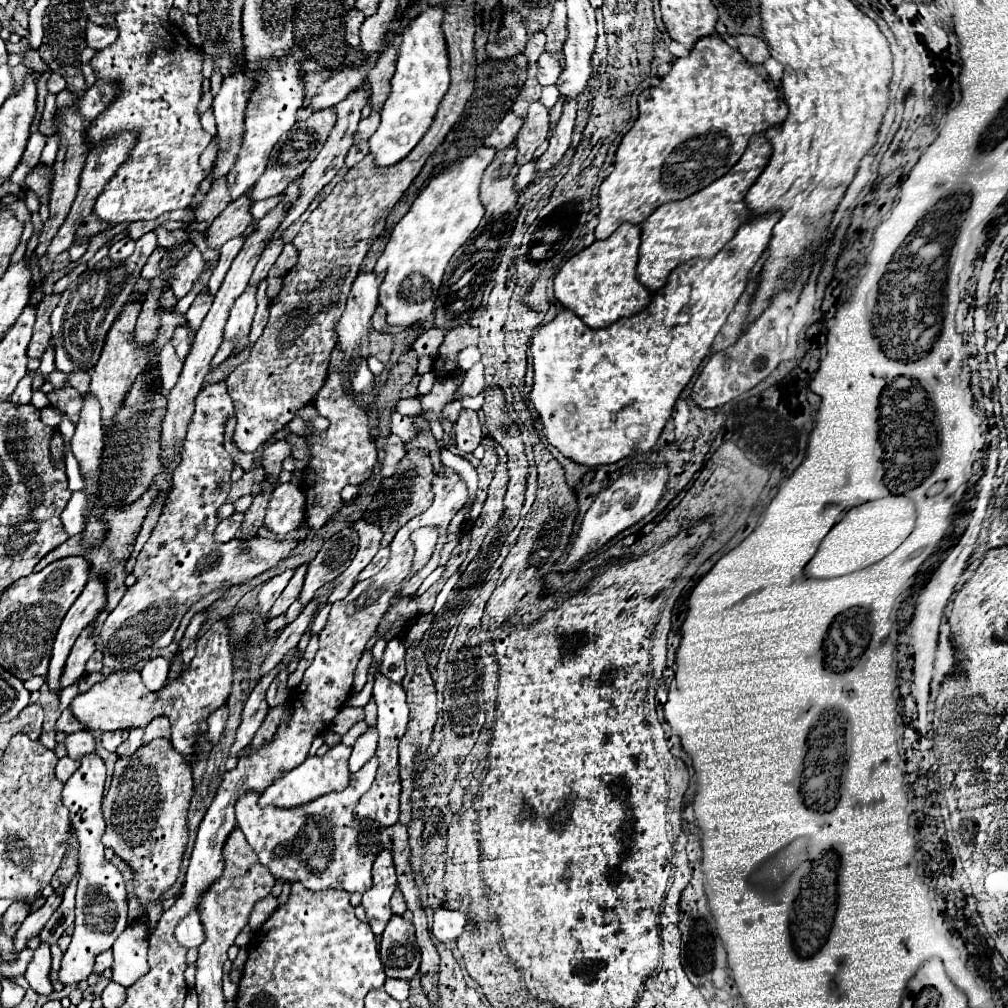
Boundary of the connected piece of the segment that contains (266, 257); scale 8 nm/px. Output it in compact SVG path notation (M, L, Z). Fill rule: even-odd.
M281 239L273 241L269 247L265 247L265 251L261 253L261 257L259 257L257 265L255 265L255 271L253 271L251 279L249 279L249 287L255 287L261 279L265 279L265 277L267 277L267 273L269 273L271 265L275 263L277 255L281 253L281 247L283 247L283 241L281 241Z

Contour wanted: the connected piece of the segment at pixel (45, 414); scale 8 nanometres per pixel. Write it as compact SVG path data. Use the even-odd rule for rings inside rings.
M45 407L45 409L41 409L39 413L41 413L43 423L49 425L49 427L57 427L59 421L61 421L61 413L59 413L57 409L53 409L53 407Z

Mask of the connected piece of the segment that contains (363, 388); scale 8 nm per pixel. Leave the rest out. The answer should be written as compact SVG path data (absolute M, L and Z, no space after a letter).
M365 361L357 363L357 369L355 369L355 375L353 375L351 387L353 387L355 395L369 395L369 393L373 393L375 377L373 377L373 373L369 371L369 367L367 367Z

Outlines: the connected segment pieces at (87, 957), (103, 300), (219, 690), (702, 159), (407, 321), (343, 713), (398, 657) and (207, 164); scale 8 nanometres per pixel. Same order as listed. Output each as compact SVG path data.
M87 753L81 759L79 769L69 777L63 787L61 803L69 809L71 827L79 841L79 881L77 881L77 903L75 903L75 931L69 949L61 959L59 981L63 985L81 983L93 971L95 957L109 949L113 941L127 927L127 891L121 871L105 859L101 837L105 833L105 821L101 813L105 785L105 763L97 753Z
M155 231L145 233L135 241L133 255L119 267L119 273L115 277L107 277L107 261L103 261L103 267L97 271L97 267L83 271L77 281L67 287L61 295L59 305L51 313L51 329L53 329L53 347L55 347L55 365L63 373L71 373L77 369L89 371L101 353L101 345L105 341L105 333L115 321L117 313L121 311L121 305L125 299L129 299L135 281L141 275L141 267L145 265L147 257L157 247L157 235Z
M217 619L199 639L197 639L197 653L187 665L187 669L175 681L167 683L159 691L149 691L142 682L137 671L121 671L111 673L97 681L89 691L79 693L69 709L77 717L81 725L89 731L115 731L115 729L131 729L131 727L147 727L147 723L155 715L167 715L171 722L171 743L179 753L183 753L189 761L195 753L193 745L197 735L201 733L201 725L205 723L207 715L217 707L225 705L231 691L231 649L229 649L229 627L227 619Z
M717 35L701 37L701 39L693 45L693 49L691 49L691 53L689 53L687 57L681 57L681 59L675 59L675 61L673 61L671 71L669 71L665 77L661 77L659 85L641 91L641 95L639 95L639 117L637 117L637 121L633 123L633 127L623 135L623 139L621 139L617 151L615 151L613 171L611 171L611 175L609 175L609 177L601 183L601 187L599 187L599 207L601 207L601 211L599 211L599 215L597 215L597 217L599 217L599 225L597 225L597 229L595 229L595 239L607 239L623 221L641 223L645 217L649 217L649 213L651 213L653 209L657 209L657 205L663 205L663 203L669 203L669 201L675 201L675 199L689 197L689 195L697 193L699 189L707 187L709 183L713 183L713 181L719 179L721 175L725 175L725 173L741 159L741 155L743 155L743 151L745 151L747 141L749 141L751 135L763 133L767 127L781 123L785 117L787 117L787 103L779 97L775 85L769 85L767 75L763 73L763 69L761 69L759 65L749 63L737 49L733 49L731 45L727 45L727 43L725 43L721 37L717 37Z
M479 147L459 165L441 171L413 201L407 215L395 225L387 247L373 269L375 275L385 275L379 287L379 305L387 311L389 325L411 327L433 315L437 291L449 259L473 235L485 215L485 207L479 199L479 185L483 171L493 157L493 147Z
M343 707L339 713L337 713L337 717L333 719L333 731L335 733L339 733L339 735L343 735L341 733L341 725L343 727L351 727L353 723L357 723L357 721L361 721L363 719L363 707Z
M395 637L395 639L387 641L379 671L381 671L385 677L389 677L391 681L401 683L401 679L403 679L403 675L405 675L405 661L403 661L403 655L405 655L405 645L401 643L401 639Z
M214 136L211 143L201 154L199 159L199 164L201 165L201 168L203 169L203 171L205 171L206 174L208 174L211 171L211 167L213 161L215 160L216 153L217 153L217 139L215 139Z

